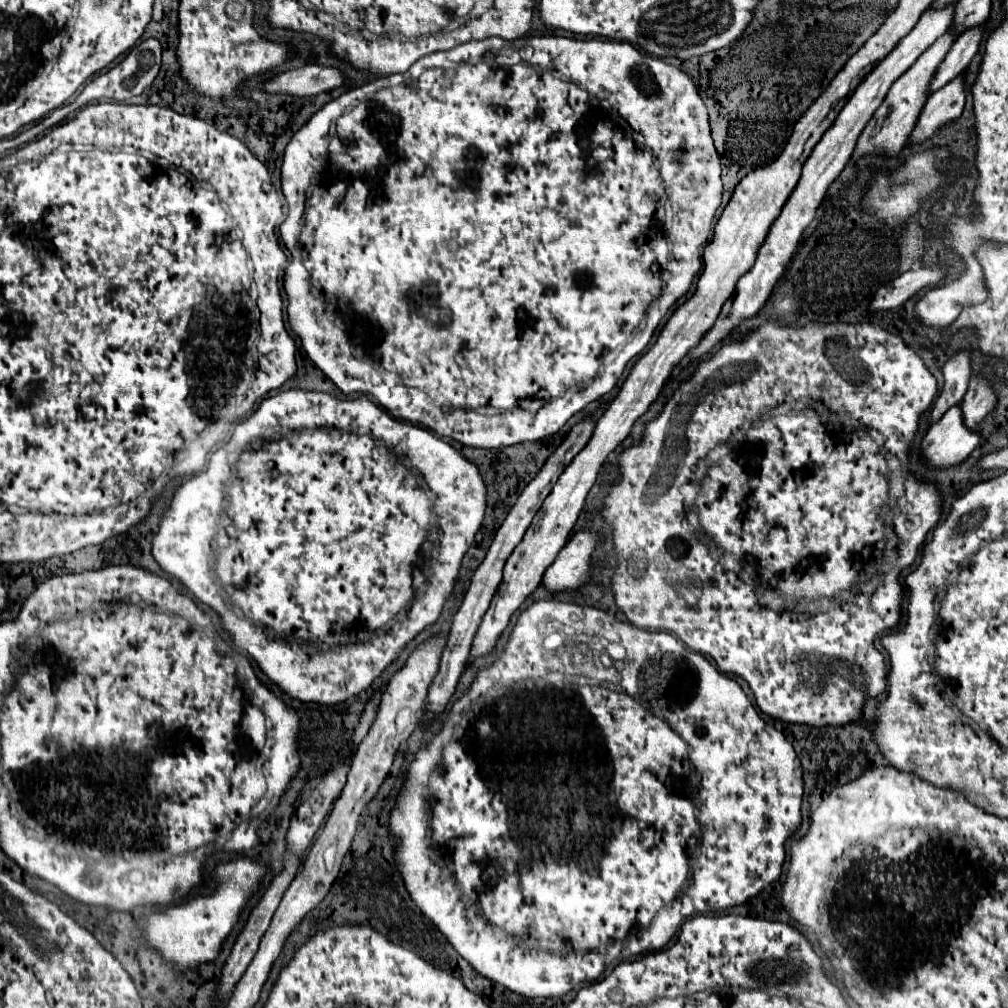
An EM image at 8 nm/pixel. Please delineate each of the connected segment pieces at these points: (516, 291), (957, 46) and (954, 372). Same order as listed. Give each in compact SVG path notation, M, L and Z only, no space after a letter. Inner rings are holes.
M530 36L530 38L518 38L518 40L514 40L514 42L506 42L506 40L502 40L502 38L488 38L488 40L480 40L480 42L468 42L468 44L462 44L462 46L456 46L456 48L454 48L454 50L448 50L448 52L436 52L436 54L430 54L430 56L426 56L426 62L424 62L424 64L422 64L422 66L420 66L420 62L418 62L418 64L414 64L414 66L412 66L412 67L411 67L411 69L410 69L410 70L411 70L411 71L410 71L410 72L412 72L412 71L413 71L413 78L410 78L410 74L407 74L407 75L408 75L408 76L409 76L409 78L408 78L408 80L405 80L405 77L404 77L404 75L403 75L403 74L401 74L401 73L400 73L400 74L398 74L398 73L397 73L397 74L391 74L391 75L388 75L388 76L384 76L384 77L378 77L378 78L376 78L376 79L378 79L378 80L376 80L376 79L373 79L373 80L372 80L372 81L370 81L370 82L368 82L368 84L364 84L364 86L360 86L360 88L354 88L354 90L348 90L348 92L346 92L346 94L342 94L342 96L340 96L340 98L336 98L336 100L332 100L332 102L328 102L328 104L326 104L326 106L324 106L324 108L320 108L320 110L318 110L318 112L316 112L316 114L314 114L314 116L312 116L312 118L310 118L310 122L308 122L308 124L304 124L304 126L302 126L302 128L300 128L300 130L298 130L298 132L296 132L296 134L294 134L294 136L292 136L292 140L290 140L290 142L288 142L288 146L286 146L286 150L284 150L284 158L282 158L282 172L280 172L280 182L282 182L282 194L284 194L284 198L286 198L286 202L288 202L288 218L286 218L286 220L284 220L284 222L282 222L282 226L280 226L280 238L282 238L282 240L284 240L284 244L286 244L286 248L288 248L288 250L290 250L290 254L292 254L292 260L290 260L290 266L288 266L288 268L286 268L286 274L284 274L284 290L286 290L286 296L288 296L288 308L286 308L286 312L288 312L288 324L290 324L290 328L292 328L292 330L294 330L294 334L298 334L298 336L300 336L300 340L302 340L302 348L304 348L304 350L306 350L306 354L308 354L308 358L310 358L310 360L312 360L312 362L314 362L314 364L316 364L316 366L318 366L318 368L320 368L320 370L322 370L322 372L324 372L324 374L326 374L326 376L328 376L328 378L330 378L330 380L332 380L332 382L334 382L334 384L336 384L336 386L338 386L338 388L340 388L340 390L342 390L342 392L344 392L344 394L370 394L370 396L372 396L372 398L374 398L374 400L376 400L376 402L380 402L380 404L382 404L382 406L384 406L384 408L386 408L386 410L388 410L388 412L392 412L392 416L396 416L396 418L404 418L404 420L408 420L408 422L418 422L418 424L424 424L424 426L428 426L428 428L430 428L430 430L432 430L432 432L436 432L436 434L438 434L438 436L444 436L444 438L452 438L452 440L456 440L456 442L460 442L460 444L466 444L466 446L474 446L474 448L500 448L500 446L514 446L514 444L522 444L522 442L534 442L534 440L542 440L542 438L546 438L546 436L554 436L554 434L556 434L556 432L558 432L558 430L560 430L560 428L562 428L562 426L564 426L564 424L566 424L566 422L568 422L568 420L570 420L570 418L572 418L572 416L574 416L574 414L576 414L576 412L580 412L580 410L582 410L582 408L584 408L584 406L588 406L588 404L590 404L590 402L594 402L594 400L598 400L598 398L600 398L600 396L604 396L604 394L608 394L608 392L610 392L610 390L612 390L612 388L614 388L614 386L616 386L616 380L618 380L618 378L620 378L620 376L622 376L622 372L624 372L624 368L626 368L626 364L628 364L628 362L630 362L630 360L632 360L632 358L634 358L634 356L636 356L636 354L640 354L640 352L642 352L642 350L644 350L644 348L646 348L646 346L648 346L648 342L650 342L650 340L652 340L652 336L654 336L654 330L656 330L656 326L658 326L658 324L660 324L660 320L662 320L662 318L664 318L664 316L666 316L666 312L668 312L668 310L670 310L670 308L672 308L672 306L674 306L674 304L676 304L676 300L678 300L678 298L682 298L682 296L684 296L684 294L686 294L686 292L688 292L688 290L690 290L690 286L692 286L692 278L694 278L694 276L696 276L696 272L698 272L698 270L700 270L700 266L702 266L702 250L704 250L704 246L706 246L706 244L702 244L702 240L700 240L700 236L702 236L702 234L704 234L704 240L706 240L706 238L708 238L708 240L710 240L710 232L712 232L712 218L714 218L714 214L716 214L716 210L718 210L718 206L720 206L720 200L722 200L722 182L720 182L720 158L718 158L718 154L716 154L716 150L714 150L714 144L712 144L712 138L710 138L710 126L708 126L708 110L706 110L706 104L704 104L704 102L702 102L702 98L700 98L700 94L698 94L698 88L696 88L696 84L694 84L694 82L692 82L692 80L690 80L690 78L688 78L688 76L686 76L686 74L684 74L684 72L682 72L682 70L680 70L680 68L676 68L676 66L670 66L670 64L666 64L666 62L662 62L662 60L658 60L658 58L652 58L652 56L650 56L650 54L644 54L644 52L640 52L640 50L636 50L636 48L634 48L634 46L632 46L632 44L628 44L628 42L616 42L616 40L596 40L596 38L592 38L592 40L576 40L576 38L566 38L566 36ZM684 150L688 150L688 158L682 158L682 154L684 154ZM667 200L668 200L668 201L669 201L669 202L670 202L670 206L672 206L672 212L674 212L674 224L672 224L672 226L671 226L671 228L670 228L670 229L669 229L669 230L666 230L666 226L664 226L664 204L666 204L666 201L667 201ZM298 242L300 242L300 248L302 248L302 254L304 254L304 260L298 260Z
M982 26L966 30L962 36L958 36L958 40L948 50L948 56L940 62L940 68L936 68L936 76L932 76L928 94L944 88L950 80L954 80L960 72L964 72L964 68L978 52L980 38L982 38Z
M970 352L954 354L946 362L942 372L944 372L944 386L928 412L930 424L934 424L934 420L940 420L946 410L960 404L960 400L964 398L968 388L968 378L970 378Z

